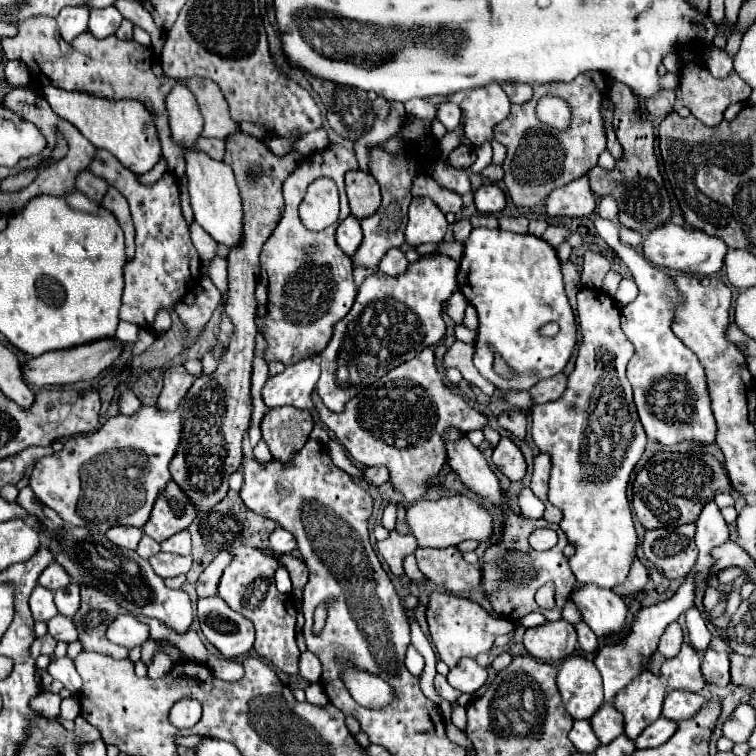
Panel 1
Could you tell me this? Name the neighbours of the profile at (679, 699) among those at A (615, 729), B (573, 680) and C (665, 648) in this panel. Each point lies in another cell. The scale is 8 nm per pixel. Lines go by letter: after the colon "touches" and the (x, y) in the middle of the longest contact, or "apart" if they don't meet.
A: apart
B: apart
C: apart

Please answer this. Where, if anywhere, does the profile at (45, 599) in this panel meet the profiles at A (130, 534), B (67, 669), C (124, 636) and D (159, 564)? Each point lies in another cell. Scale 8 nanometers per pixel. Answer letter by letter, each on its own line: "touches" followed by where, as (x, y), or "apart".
A: apart
B: apart
C: apart
D: apart

